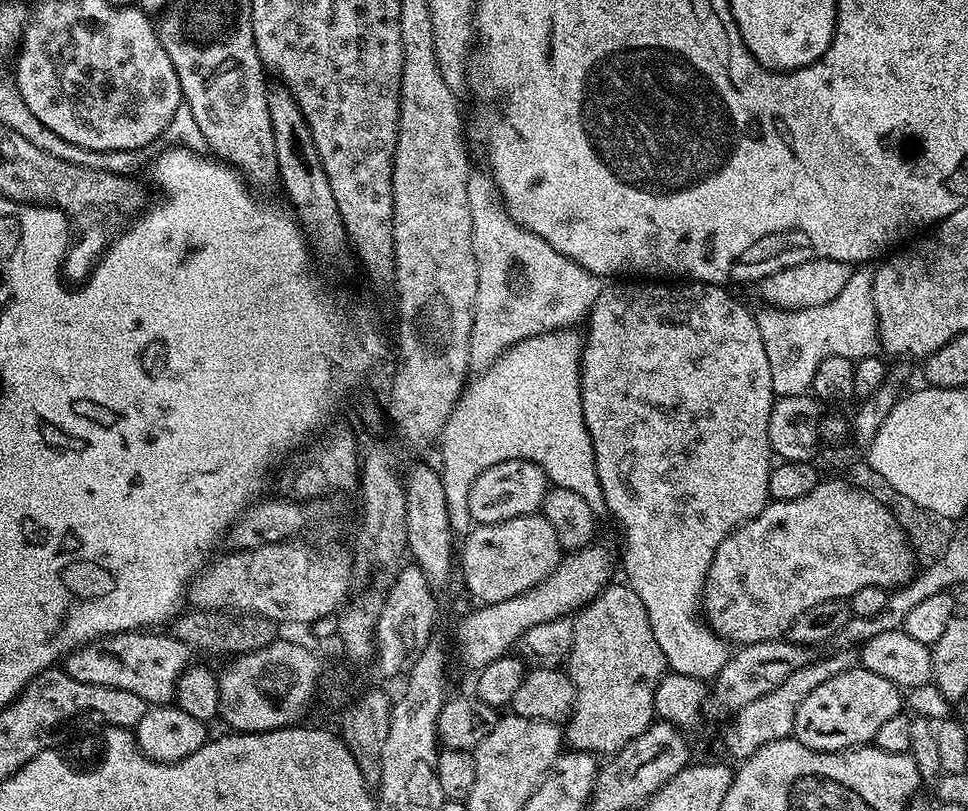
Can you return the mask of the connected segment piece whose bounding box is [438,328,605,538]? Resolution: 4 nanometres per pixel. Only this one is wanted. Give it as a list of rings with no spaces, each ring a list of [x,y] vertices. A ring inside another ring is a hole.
[[[559,328],[556,332],[543,332],[503,352],[489,368],[477,375],[480,376],[477,380],[475,377],[470,386],[465,387],[460,403],[450,414],[438,441],[440,456],[444,459],[440,478],[446,492],[449,524],[457,537],[467,536],[474,527],[473,518],[468,513],[468,491],[474,478],[478,478],[482,470],[490,470],[490,466],[507,460],[526,460],[536,465],[555,487],[574,490],[574,494],[579,494],[592,512],[600,514],[605,511],[596,460],[592,457],[592,439],[582,414],[580,356],[583,352],[584,340],[576,330]]]

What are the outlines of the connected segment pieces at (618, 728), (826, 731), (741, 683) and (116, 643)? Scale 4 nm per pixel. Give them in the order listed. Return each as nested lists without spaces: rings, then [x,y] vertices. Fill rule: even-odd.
[[[609,583],[607,588],[603,588],[572,620],[573,644],[566,656],[566,671],[576,697],[572,714],[566,721],[566,740],[577,752],[613,754],[638,738],[654,721],[656,681],[666,674],[664,655],[658,642],[654,642],[654,630],[650,630],[650,618],[646,614],[646,606],[642,606],[642,598],[638,598],[627,583],[616,583]]]
[[[857,666],[830,678],[830,682],[822,682],[822,686],[812,691],[802,706],[798,706],[794,739],[819,752],[843,752],[846,748],[868,746],[875,741],[879,728],[901,711],[901,689],[894,682],[882,678],[882,674]]]
[[[784,638],[741,645],[729,655],[725,666],[714,677],[708,698],[709,706],[711,704],[716,710],[734,714],[742,706],[750,705],[755,699],[777,689],[790,674],[808,664],[812,659],[809,652],[807,647]]]
[[[137,630],[135,632],[119,632],[113,636],[103,636],[101,640],[91,640],[78,650],[65,656],[62,667],[70,678],[78,678],[78,682],[86,682],[94,686],[106,686],[114,690],[130,690],[130,694],[138,694],[150,706],[171,704],[176,699],[176,687],[180,676],[193,663],[194,653],[186,646],[186,642],[178,642],[174,634],[163,636],[160,630]]]

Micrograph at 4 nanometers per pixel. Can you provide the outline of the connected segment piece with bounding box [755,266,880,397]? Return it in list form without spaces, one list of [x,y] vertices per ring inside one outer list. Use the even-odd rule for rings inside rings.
[[[856,266],[850,274],[850,282],[846,282],[846,290],[823,306],[798,310],[764,306],[761,312],[755,313],[766,346],[766,359],[770,362],[772,390],[777,397],[805,395],[814,382],[814,370],[818,370],[826,358],[837,356],[855,362],[877,355],[880,323],[876,321],[874,306],[875,277],[871,267]]]

